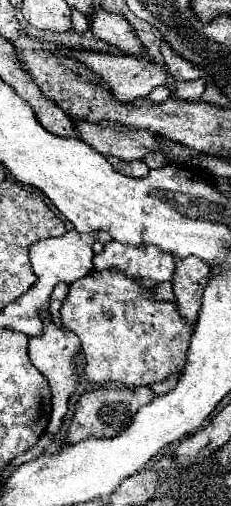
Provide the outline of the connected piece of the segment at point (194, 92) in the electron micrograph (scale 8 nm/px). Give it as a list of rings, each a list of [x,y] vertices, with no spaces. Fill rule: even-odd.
[[[194,80],[194,82],[178,82],[172,98],[176,100],[198,100],[204,92],[206,82],[204,80]]]

